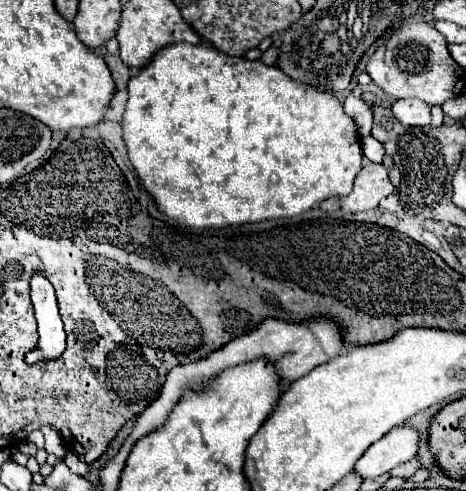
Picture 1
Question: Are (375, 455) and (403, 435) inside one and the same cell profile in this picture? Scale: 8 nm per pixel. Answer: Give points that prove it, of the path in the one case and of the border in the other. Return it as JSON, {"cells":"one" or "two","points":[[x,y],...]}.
{"cells":"one","points":[[389,448]]}

